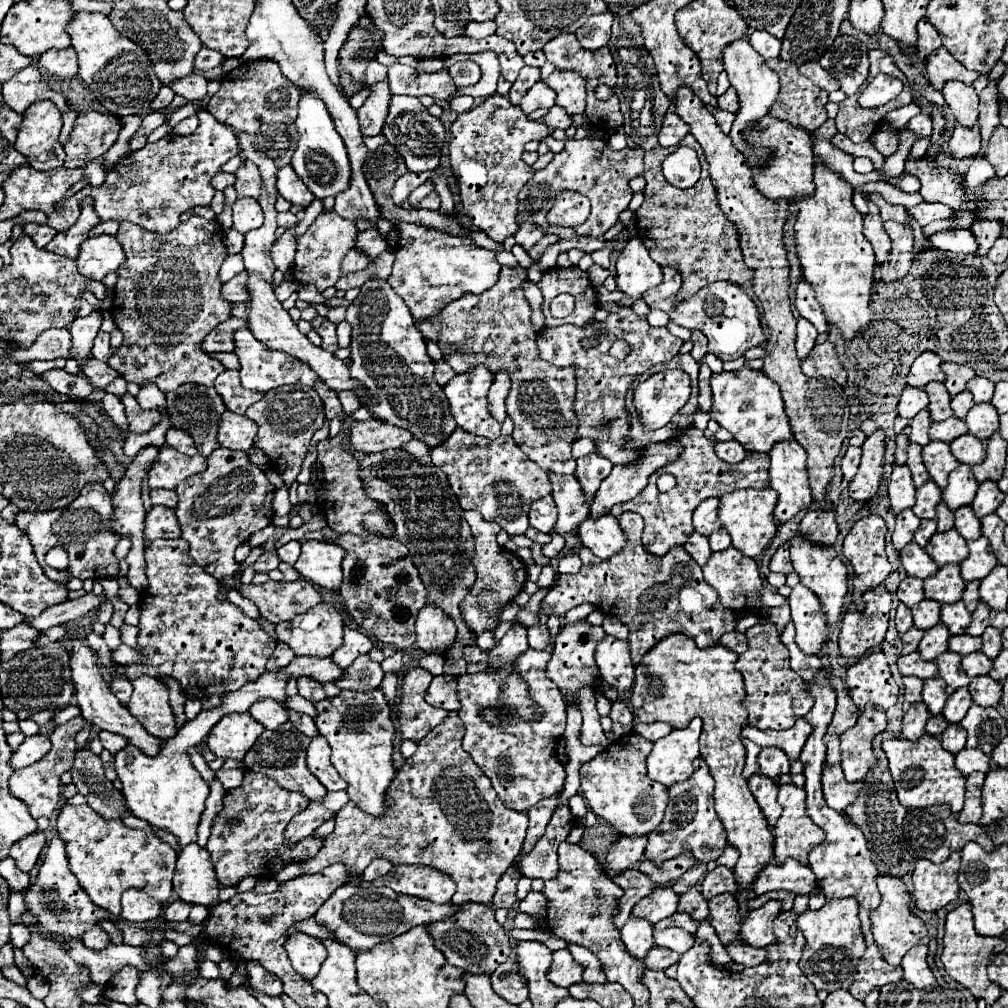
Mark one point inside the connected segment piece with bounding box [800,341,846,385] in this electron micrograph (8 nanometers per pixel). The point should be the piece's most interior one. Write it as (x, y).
(822, 362)

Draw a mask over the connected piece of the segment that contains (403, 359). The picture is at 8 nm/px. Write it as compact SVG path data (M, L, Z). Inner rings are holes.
M376 277L368 279L360 287L360 295L348 305L346 321L350 321L352 325L350 375L372 391L372 397L366 397L366 409L370 409L378 419L386 423L414 431L414 437L428 443L428 447L436 447L438 443L446 441L446 437L456 429L456 423L450 415L442 387L438 387L438 383L434 381L434 361L426 353L426 341L416 329L408 305L398 295L394 295L388 281Z

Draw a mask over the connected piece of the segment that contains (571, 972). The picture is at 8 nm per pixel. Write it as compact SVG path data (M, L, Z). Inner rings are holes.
M560 949L560 951L552 953L552 965L550 965L550 971L546 977L554 985L570 987L570 985L582 981L582 971L584 971L582 965L574 963L570 953L566 949Z

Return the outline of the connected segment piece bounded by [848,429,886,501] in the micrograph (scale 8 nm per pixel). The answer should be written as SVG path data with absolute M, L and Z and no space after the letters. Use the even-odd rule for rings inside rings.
M878 429L876 433L872 433L864 441L858 475L854 477L854 481L848 487L852 499L856 499L856 501L870 501L876 495L878 485L882 481L884 447L886 447L886 443L884 443L884 431L882 429Z

